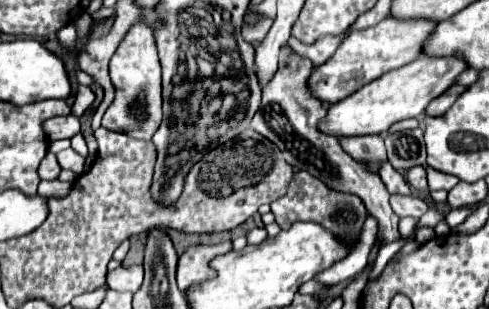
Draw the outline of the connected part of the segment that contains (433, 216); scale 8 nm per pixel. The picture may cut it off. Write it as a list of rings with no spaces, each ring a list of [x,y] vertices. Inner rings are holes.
[[[430,208],[420,219],[420,223],[418,223],[418,227],[422,227],[422,225],[428,225],[428,227],[434,227],[440,219],[444,219],[444,215],[442,213],[438,213],[438,210],[435,208]]]

